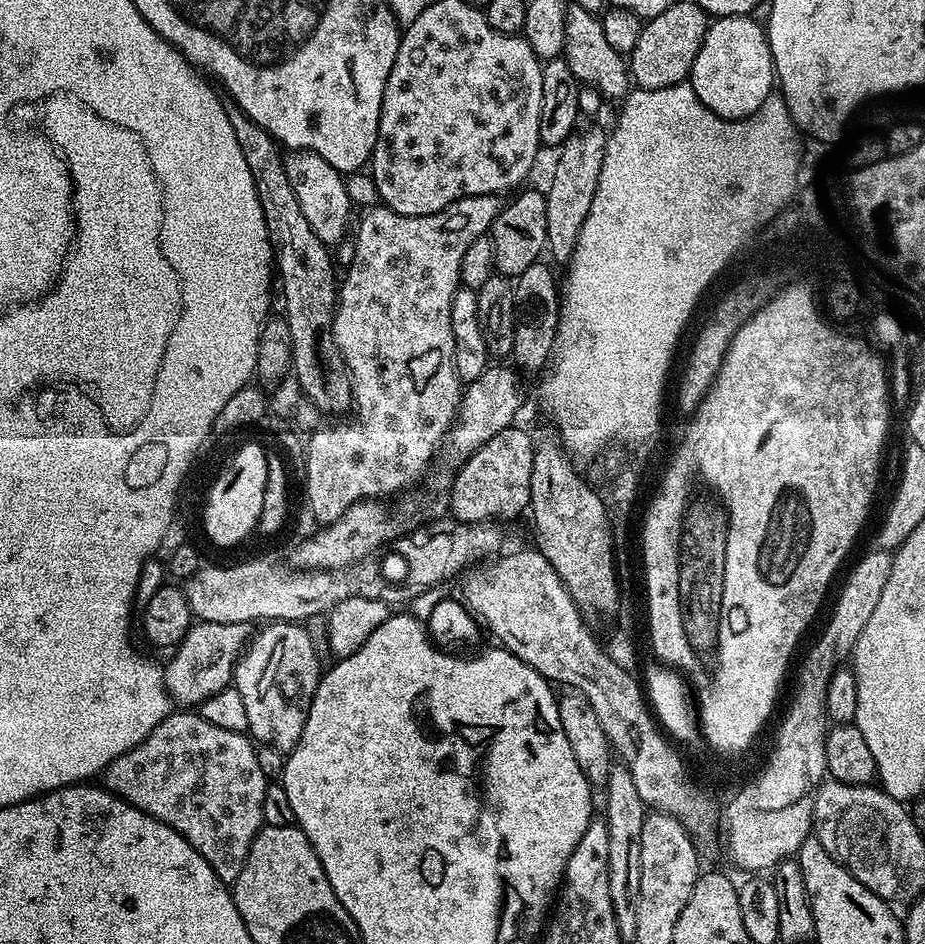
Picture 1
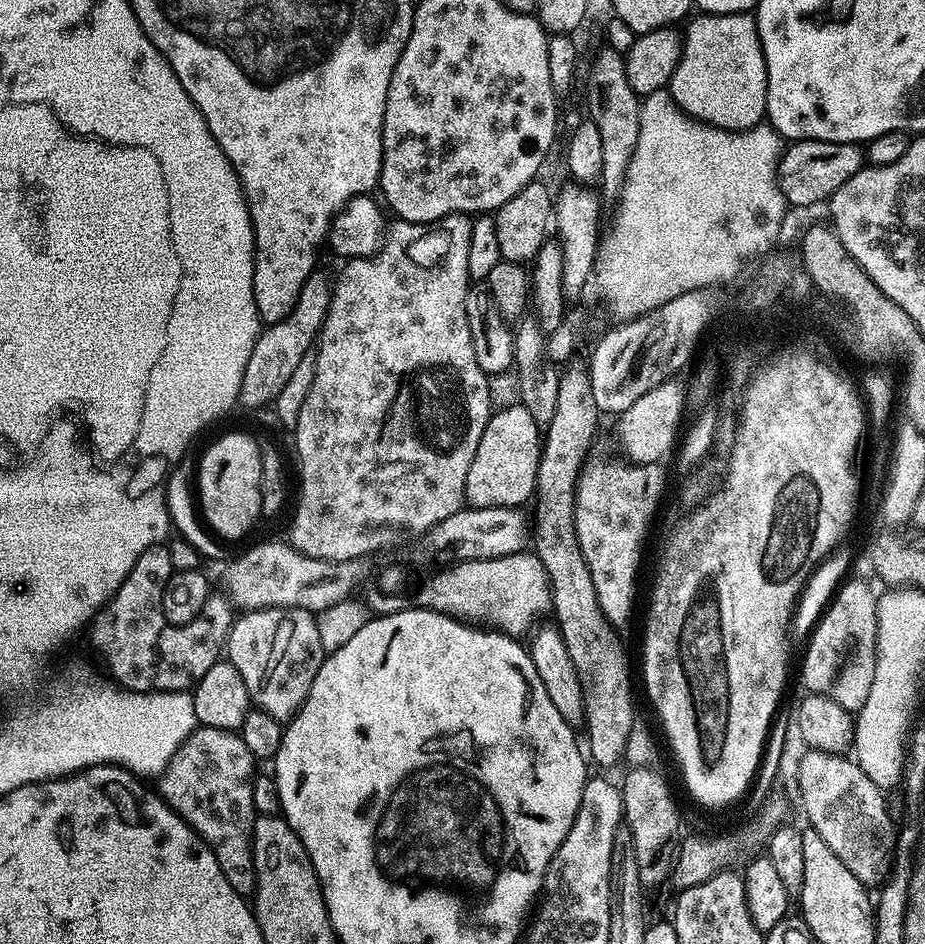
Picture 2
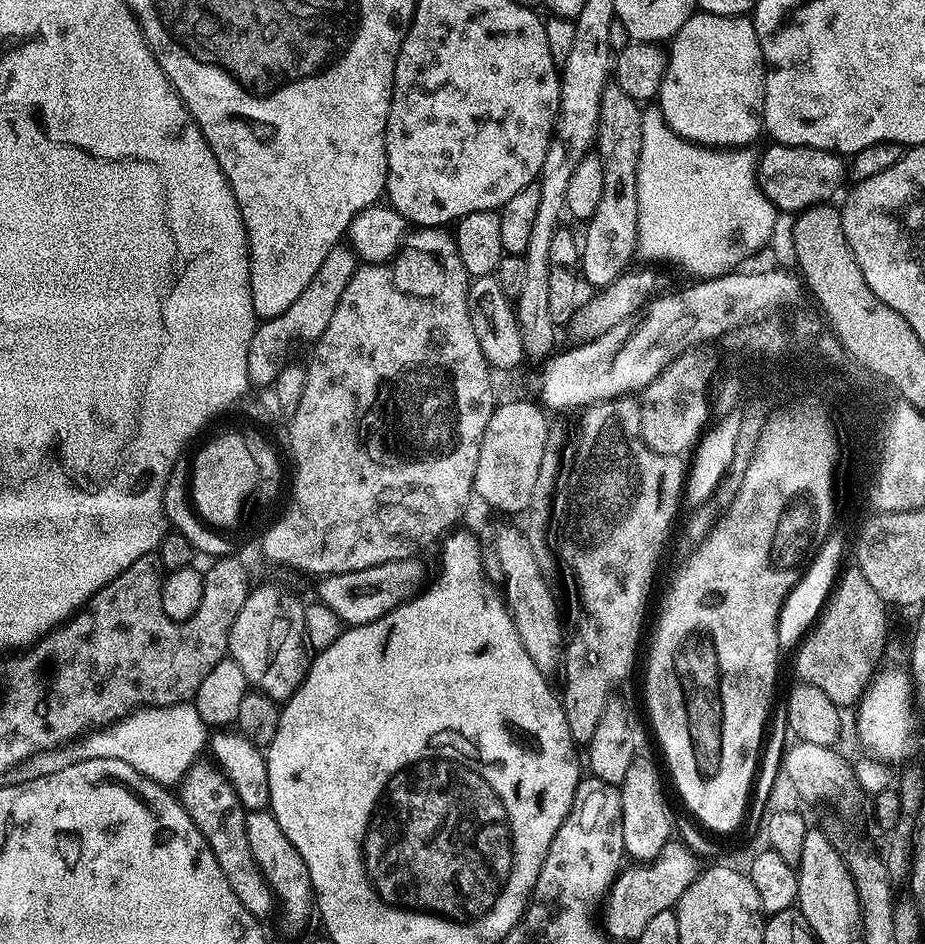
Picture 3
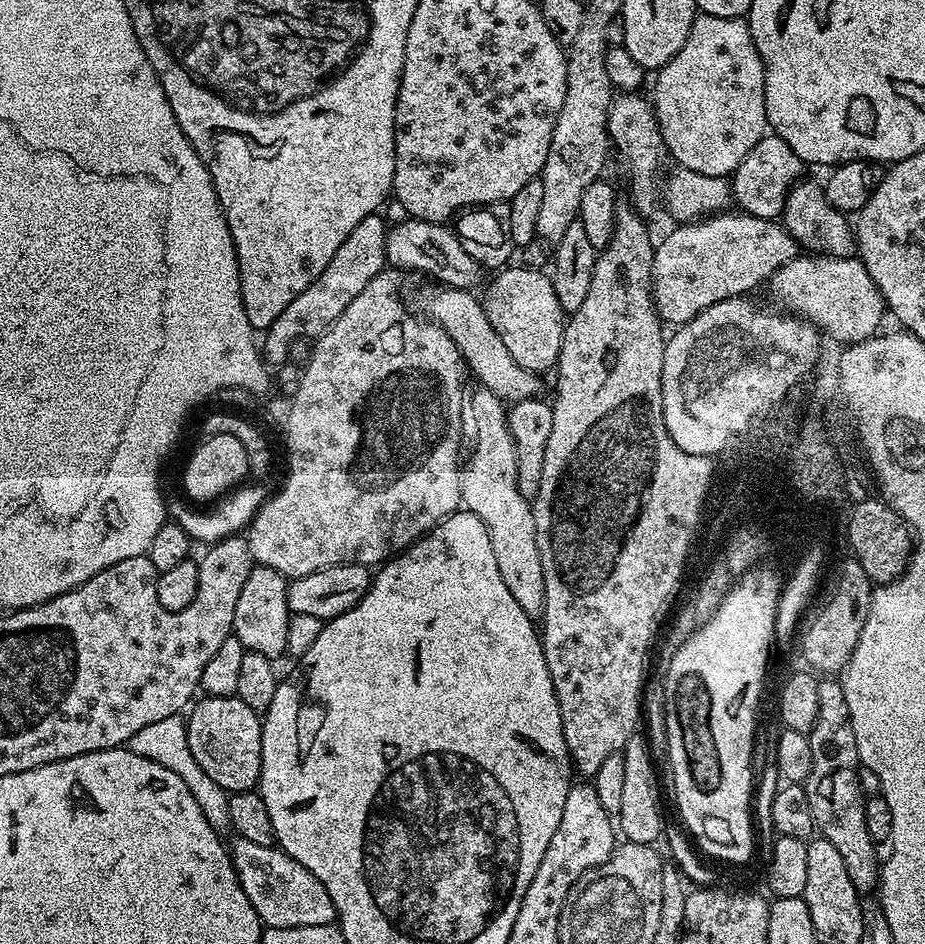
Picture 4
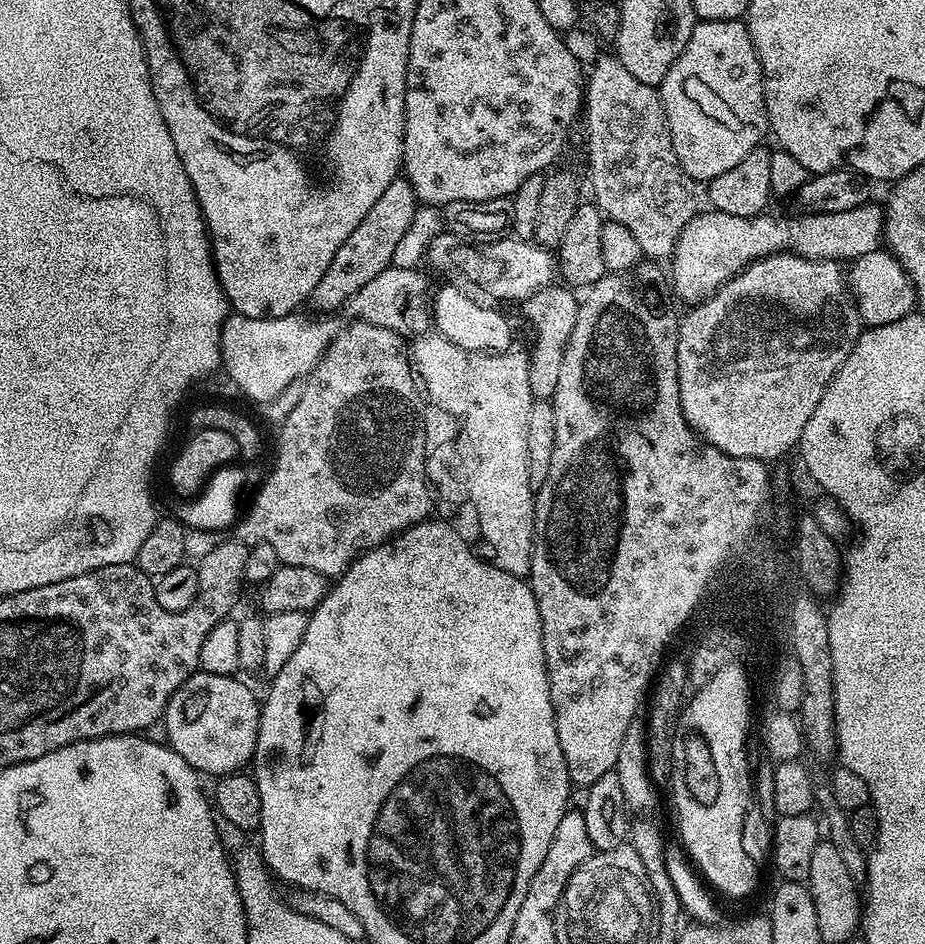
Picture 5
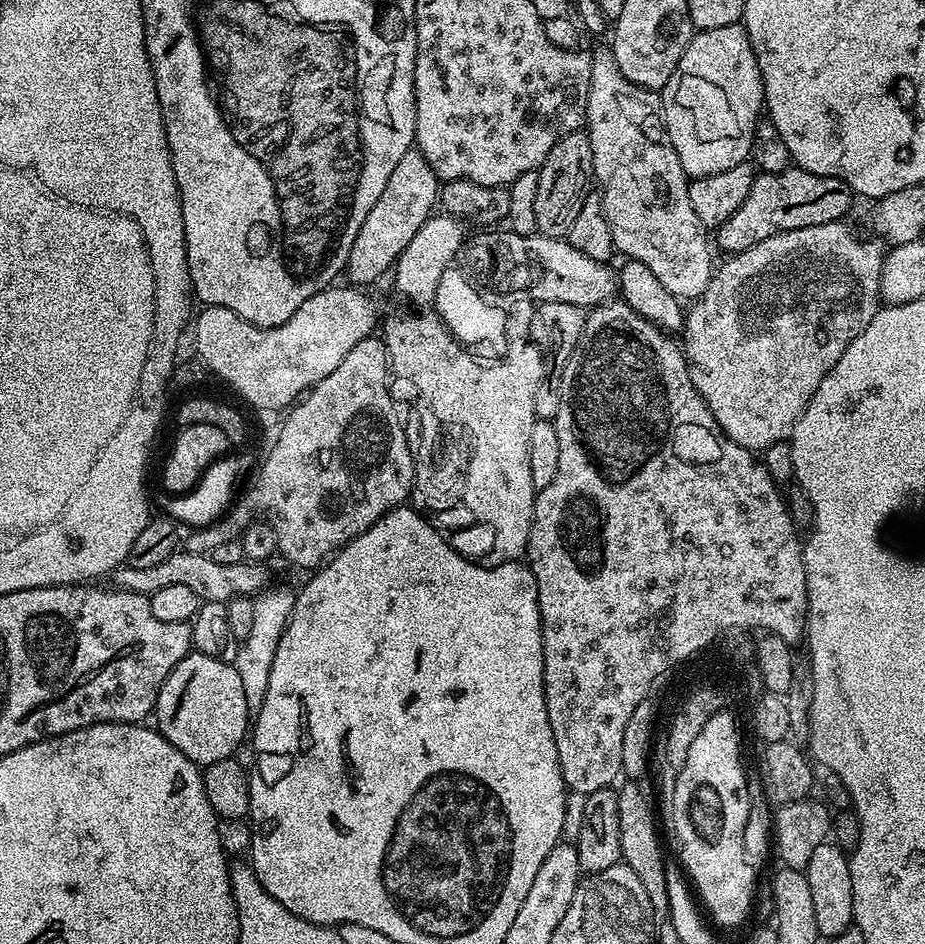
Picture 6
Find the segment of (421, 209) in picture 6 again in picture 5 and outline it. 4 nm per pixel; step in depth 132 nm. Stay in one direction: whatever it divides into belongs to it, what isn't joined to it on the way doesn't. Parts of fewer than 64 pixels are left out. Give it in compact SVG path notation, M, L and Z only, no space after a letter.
M398 178L386 186L382 198L370 206L370 211L358 227L350 233L350 238L338 246L338 254L334 254L334 262L326 266L326 274L322 274L322 282L314 286L310 304L321 308L320 312L332 314L343 309L352 295L356 294L366 282L371 282L378 274L386 270L397 258L396 247L404 240L404 235L412 228L412 219L416 216L418 201L410 182L406 178Z

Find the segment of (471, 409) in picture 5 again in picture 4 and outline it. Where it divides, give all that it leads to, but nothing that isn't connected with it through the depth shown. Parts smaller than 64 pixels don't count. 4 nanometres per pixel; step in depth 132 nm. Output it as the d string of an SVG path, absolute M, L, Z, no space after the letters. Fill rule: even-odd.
M486 389L470 396L470 421L479 435L479 447L473 452L476 468L468 476L465 496L469 504L476 508L475 515L486 528L490 538L490 550L498 562L498 574L506 582L506 590L514 594L514 602L531 618L543 613L545 587L542 583L542 558L538 558L538 542L534 530L532 505L518 490L516 481L516 447L508 429L508 414L505 401ZM472 404L472 410L471 410ZM472 412L472 414L471 414Z

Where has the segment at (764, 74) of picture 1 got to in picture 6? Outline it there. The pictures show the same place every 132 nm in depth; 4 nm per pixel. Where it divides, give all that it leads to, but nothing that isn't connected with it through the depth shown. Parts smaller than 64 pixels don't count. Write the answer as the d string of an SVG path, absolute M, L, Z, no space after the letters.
M743 23L697 31L686 46L674 74L670 74L664 83L660 104L664 108L664 129L678 154L678 162L682 162L682 170L689 178L722 174L722 170L730 170L730 166L745 163L752 150L752 139L765 102L764 83Z

